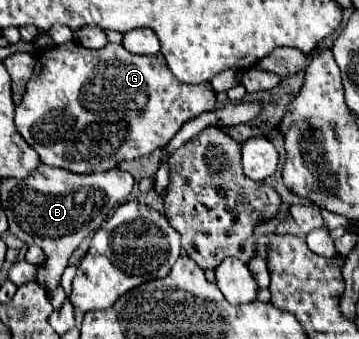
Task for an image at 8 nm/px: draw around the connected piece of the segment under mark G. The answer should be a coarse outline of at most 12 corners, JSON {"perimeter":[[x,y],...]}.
{"perimeter":[[38,54],[16,128],[46,166],[106,172],[214,110],[162,54]]}

